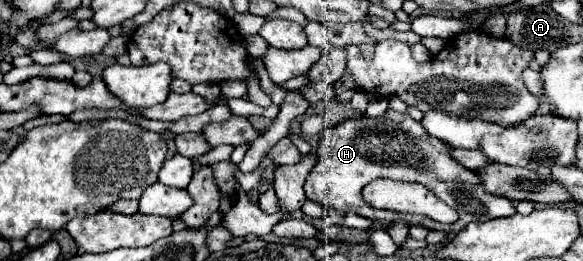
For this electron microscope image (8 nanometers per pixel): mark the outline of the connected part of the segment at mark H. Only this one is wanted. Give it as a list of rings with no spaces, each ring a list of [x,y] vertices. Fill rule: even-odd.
[[[387,110],[379,118],[361,116],[353,120],[343,120],[337,126],[329,128],[321,138],[319,162],[313,166],[313,170],[305,180],[305,196],[311,202],[319,202],[323,210],[353,212],[369,220],[381,220],[385,224],[393,224],[393,222],[421,224],[429,230],[443,230],[447,234],[457,234],[461,228],[465,228],[469,222],[475,220],[485,222],[493,218],[511,216],[517,212],[511,200],[503,196],[487,194],[479,182],[479,176],[473,170],[467,170],[461,164],[457,164],[451,158],[449,150],[451,148],[445,142],[427,134],[427,130],[419,122],[415,122],[409,114]],[[381,176],[395,176],[397,180],[405,180],[405,182],[413,180],[425,184],[459,214],[459,220],[453,224],[439,224],[427,216],[411,216],[411,214],[399,214],[399,212],[377,210],[367,206],[363,202],[361,190],[365,184]]]

